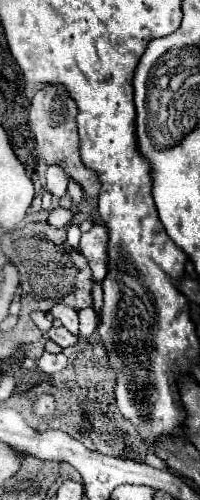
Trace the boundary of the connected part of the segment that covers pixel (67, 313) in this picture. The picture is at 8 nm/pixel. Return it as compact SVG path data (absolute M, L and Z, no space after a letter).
M58 303L58 305L54 305L54 307L50 309L50 313L52 313L68 331L74 333L74 335L79 335L78 311L74 311L74 309Z

